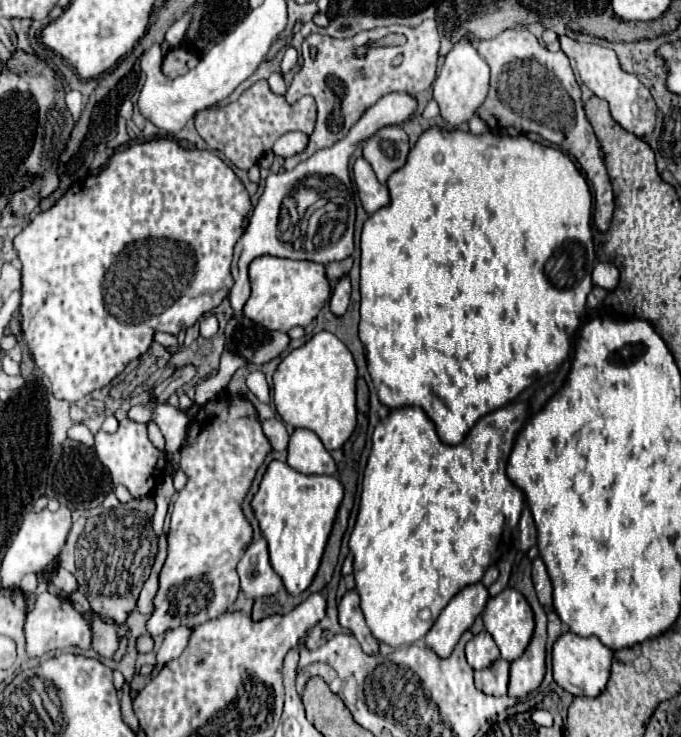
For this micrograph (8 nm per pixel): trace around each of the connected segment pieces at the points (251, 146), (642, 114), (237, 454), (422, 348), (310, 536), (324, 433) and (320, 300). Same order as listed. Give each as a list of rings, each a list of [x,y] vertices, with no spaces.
[[[259,80],[247,88],[237,102],[231,102],[225,108],[201,110],[195,116],[195,128],[199,136],[209,144],[209,148],[225,154],[237,168],[249,170],[273,148],[275,140],[285,132],[299,130],[311,134],[315,128],[315,118],[317,108],[313,97],[305,95],[298,102],[287,104],[285,96],[273,94],[269,90],[269,84],[265,80]]]
[[[561,36],[561,50],[573,58],[577,62],[577,72],[581,82],[599,98],[609,102],[611,108],[611,116],[613,120],[625,128],[627,132],[643,138],[645,134],[653,132],[655,128],[655,114],[657,114],[657,106],[653,104],[653,98],[649,94],[649,90],[637,80],[637,76],[627,74],[621,70],[619,60],[615,56],[615,52],[611,48],[599,46],[599,44],[583,44],[583,42],[573,42],[567,36]]]
[[[223,392],[203,404],[199,412],[191,418],[187,438],[181,446],[179,470],[187,476],[185,488],[179,492],[175,500],[175,508],[171,514],[171,528],[167,534],[167,562],[159,576],[159,592],[157,592],[157,608],[147,622],[147,630],[151,636],[163,634],[167,628],[203,624],[205,620],[213,620],[221,616],[229,606],[233,606],[239,594],[239,576],[237,562],[245,554],[247,546],[253,538],[253,528],[245,518],[241,504],[251,488],[251,482],[263,466],[267,454],[271,452],[271,444],[261,430],[261,422],[257,418],[255,406],[239,392]]]
[[[431,128],[421,134],[401,172],[387,180],[391,206],[377,210],[363,224],[360,249],[360,322],[358,334],[365,348],[367,368],[381,404],[395,410],[401,406],[419,406],[435,424],[443,444],[455,446],[489,412],[515,400],[535,378],[555,372],[569,356],[571,342],[585,314],[585,300],[593,288],[591,272],[595,250],[591,238],[591,192],[567,154],[557,148],[541,146],[525,136],[495,136],[491,132],[475,136],[471,132],[443,132]]]
[[[273,460],[267,466],[259,492],[251,504],[261,532],[269,542],[273,570],[281,576],[289,594],[297,596],[305,592],[313,582],[341,500],[343,486],[335,476],[307,476],[279,460]]]
[[[319,332],[277,366],[273,374],[273,402],[285,424],[315,432],[329,452],[339,450],[357,425],[355,380],[357,366],[349,348],[335,334]]]
[[[259,256],[249,264],[249,280],[251,298],[247,300],[243,314],[269,330],[289,332],[295,326],[311,324],[331,294],[325,266],[309,260]]]

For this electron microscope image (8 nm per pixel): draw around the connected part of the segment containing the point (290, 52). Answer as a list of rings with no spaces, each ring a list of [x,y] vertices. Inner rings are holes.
[[[289,46],[289,48],[285,50],[283,62],[281,62],[281,74],[287,74],[287,72],[291,72],[291,70],[295,68],[295,64],[297,64],[297,50]]]

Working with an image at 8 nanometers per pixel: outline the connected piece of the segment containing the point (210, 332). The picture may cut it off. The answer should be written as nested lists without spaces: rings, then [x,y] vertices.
[[[210,313],[201,320],[201,336],[203,338],[213,338],[219,330],[219,323],[215,314]]]

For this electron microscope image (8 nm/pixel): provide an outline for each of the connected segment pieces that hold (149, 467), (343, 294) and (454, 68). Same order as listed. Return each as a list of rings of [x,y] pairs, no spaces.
[[[121,420],[119,430],[115,434],[107,434],[99,430],[95,434],[95,450],[99,460],[109,468],[113,484],[123,484],[135,500],[149,498],[149,494],[163,480],[167,458],[165,458],[165,452],[161,452],[161,470],[159,470],[159,450],[151,444],[145,424],[139,424],[133,420]]]
[[[343,276],[341,280],[339,280],[339,284],[335,286],[335,290],[333,290],[333,296],[331,296],[331,312],[335,314],[335,316],[343,316],[345,314],[345,310],[347,310],[347,306],[349,306],[349,294],[351,294],[351,286],[349,286],[349,278],[347,276]]]
[[[461,40],[447,54],[439,76],[433,82],[433,98],[439,104],[439,114],[451,126],[461,126],[475,116],[477,108],[483,104],[489,90],[489,66],[483,58],[479,58],[477,50],[469,40]]]

